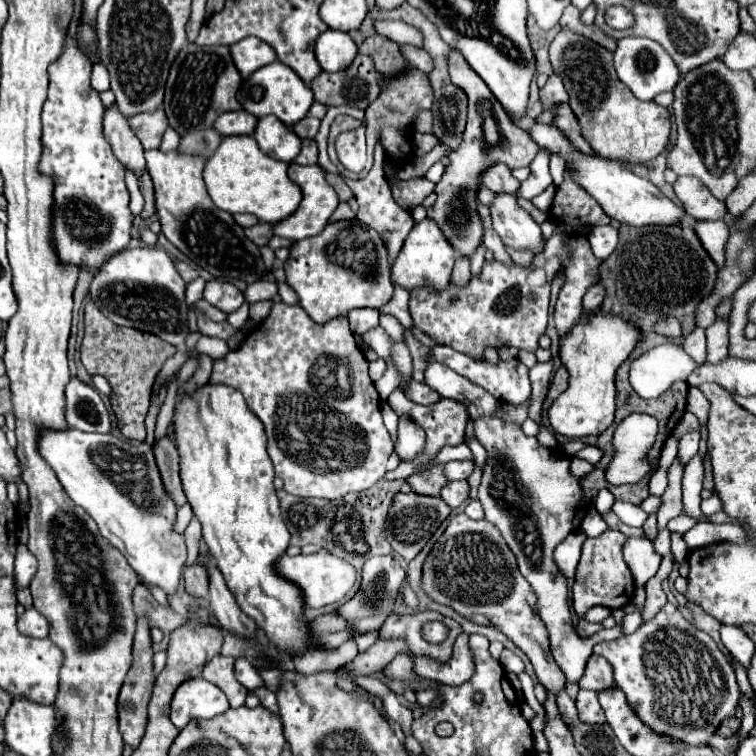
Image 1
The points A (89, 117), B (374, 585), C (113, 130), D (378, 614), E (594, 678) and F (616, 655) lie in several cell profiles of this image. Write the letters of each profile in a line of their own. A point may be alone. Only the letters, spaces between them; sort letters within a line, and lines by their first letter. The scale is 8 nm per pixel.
A
B D
C
E
F

